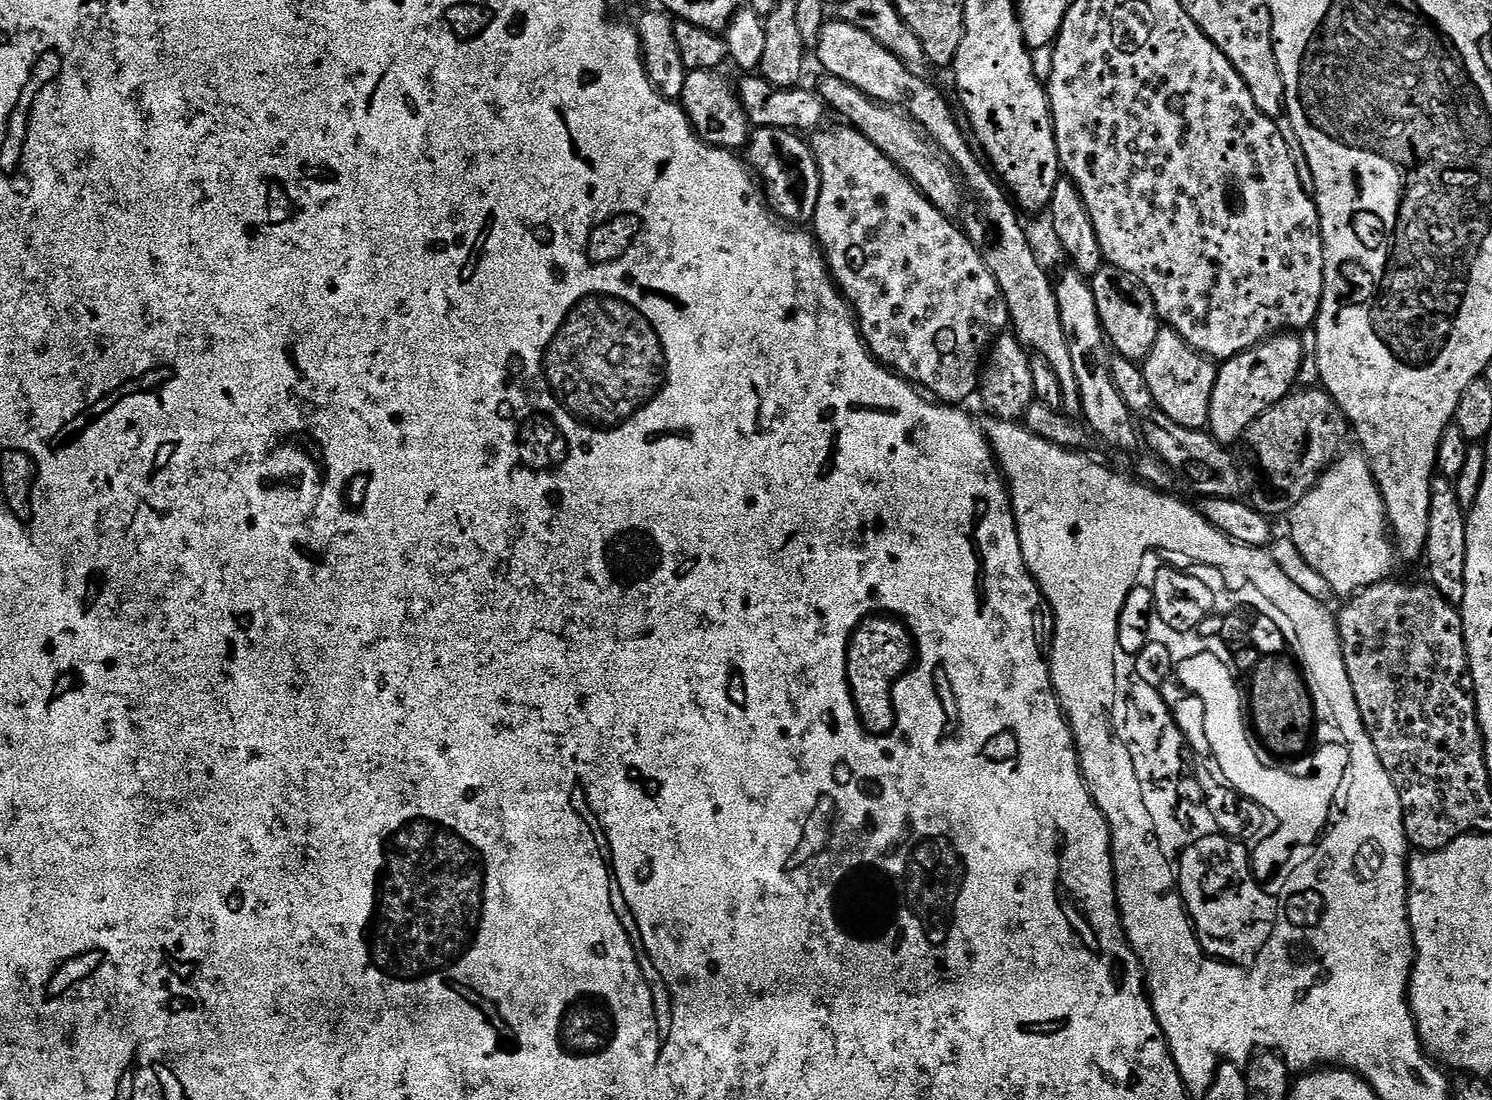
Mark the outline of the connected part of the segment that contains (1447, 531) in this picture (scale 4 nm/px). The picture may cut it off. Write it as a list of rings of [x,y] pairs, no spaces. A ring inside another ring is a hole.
[[[1437,475],[1432,481],[1432,489],[1430,490],[1430,526],[1426,534],[1426,546],[1424,547],[1423,559],[1428,560],[1428,576],[1427,579],[1438,590],[1438,594],[1442,594],[1442,598],[1446,598],[1446,602],[1457,606],[1463,605],[1464,595],[1466,594],[1466,526],[1468,525],[1468,517],[1466,510],[1462,506],[1462,502],[1458,502],[1458,494],[1453,481],[1446,477]]]

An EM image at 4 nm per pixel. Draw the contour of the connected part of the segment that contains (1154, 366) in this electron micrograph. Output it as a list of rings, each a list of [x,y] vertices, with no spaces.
[[[1161,327],[1154,341],[1154,350],[1142,361],[1146,386],[1150,386],[1153,405],[1178,426],[1207,429],[1210,418],[1210,398],[1214,394],[1217,365],[1196,352],[1176,331]]]

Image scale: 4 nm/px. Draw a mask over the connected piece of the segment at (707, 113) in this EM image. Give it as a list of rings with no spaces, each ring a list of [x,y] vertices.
[[[691,70],[686,78],[686,86],[682,86],[682,94],[679,105],[688,115],[688,121],[692,123],[692,129],[701,138],[715,148],[727,148],[740,150],[748,143],[750,125],[748,115],[744,113],[744,107],[740,101],[737,89],[720,76],[719,71],[707,72],[706,70]]]

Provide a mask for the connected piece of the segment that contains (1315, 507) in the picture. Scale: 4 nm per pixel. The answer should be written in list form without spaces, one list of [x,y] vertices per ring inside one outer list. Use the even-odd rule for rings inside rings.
[[[1345,451],[1337,458],[1306,498],[1292,508],[1286,520],[1292,527],[1290,539],[1298,546],[1298,554],[1330,582],[1337,597],[1343,598],[1351,598],[1365,588],[1384,583],[1393,575],[1392,563],[1398,560],[1390,535],[1388,511],[1372,467],[1363,451],[1355,451]]]

